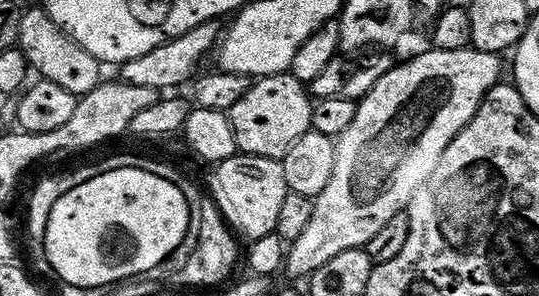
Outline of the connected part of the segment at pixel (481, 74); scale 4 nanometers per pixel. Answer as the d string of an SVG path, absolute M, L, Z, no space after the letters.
M427 47L424 53L419 53L416 57L409 58L408 61L400 60L389 72L381 75L381 79L377 79L377 83L373 83L371 90L364 97L359 98L355 106L353 123L349 123L349 127L345 127L345 131L335 141L333 175L329 175L329 183L325 183L325 191L321 191L313 198L315 202L313 215L309 217L305 231L301 231L301 235L297 235L297 239L290 242L289 248L286 250L285 273L287 269L287 273L291 277L306 278L317 267L321 267L321 263L325 263L325 259L333 259L333 255L337 255L337 251L366 246L367 241L373 239L373 235L377 235L377 231L381 231L381 227L385 227L387 220L393 219L393 215L404 212L413 191L417 191L417 187L421 187L421 183L425 183L425 179L429 179L433 167L437 167L437 163L441 159L441 151L445 151L445 147L449 147L453 135L457 135L457 131L461 131L461 127L465 127L465 123L469 123L469 119L473 119L481 99L500 80L499 60L500 58L496 54L470 47L457 51L441 51L434 47Z

